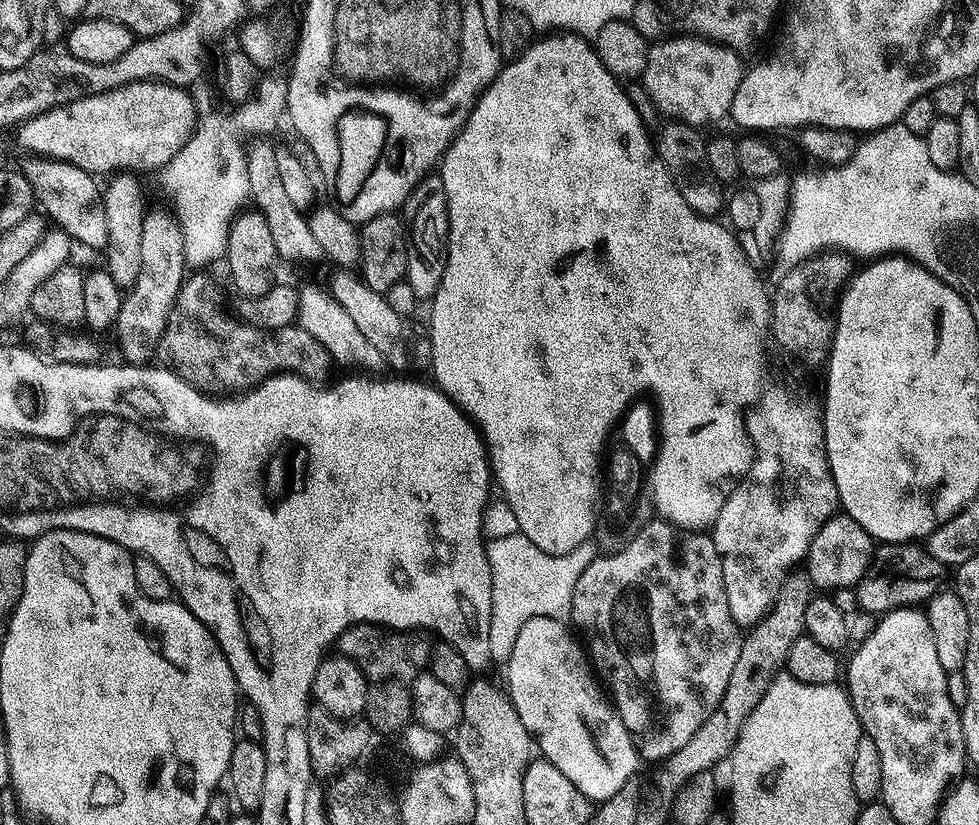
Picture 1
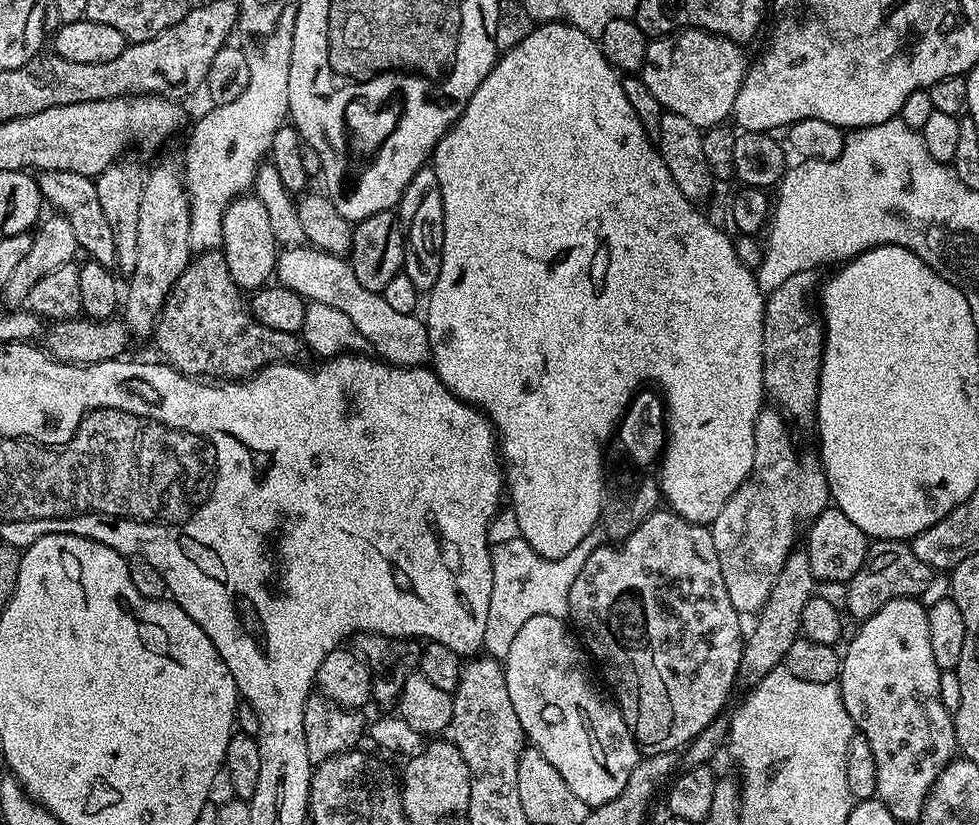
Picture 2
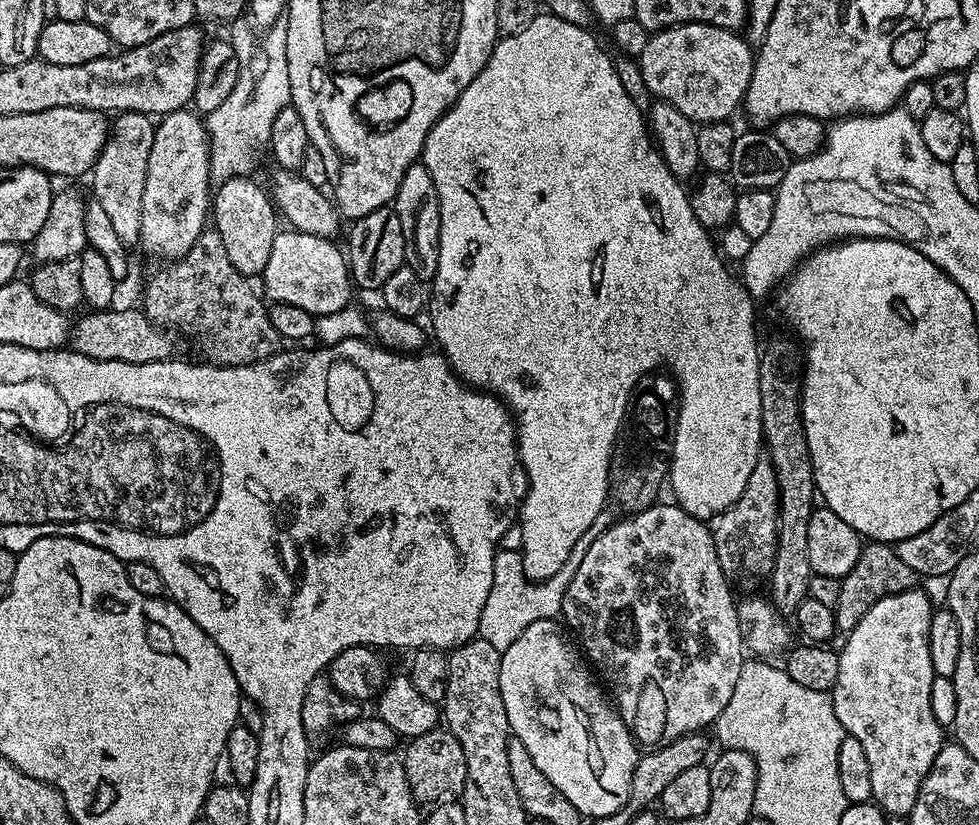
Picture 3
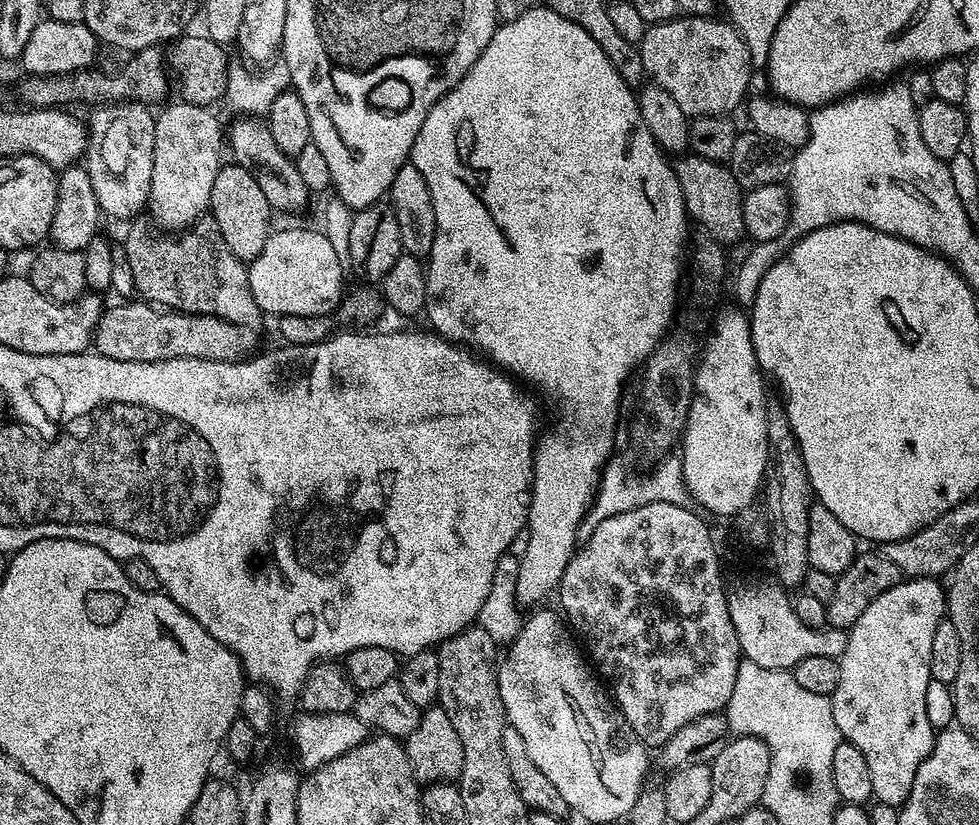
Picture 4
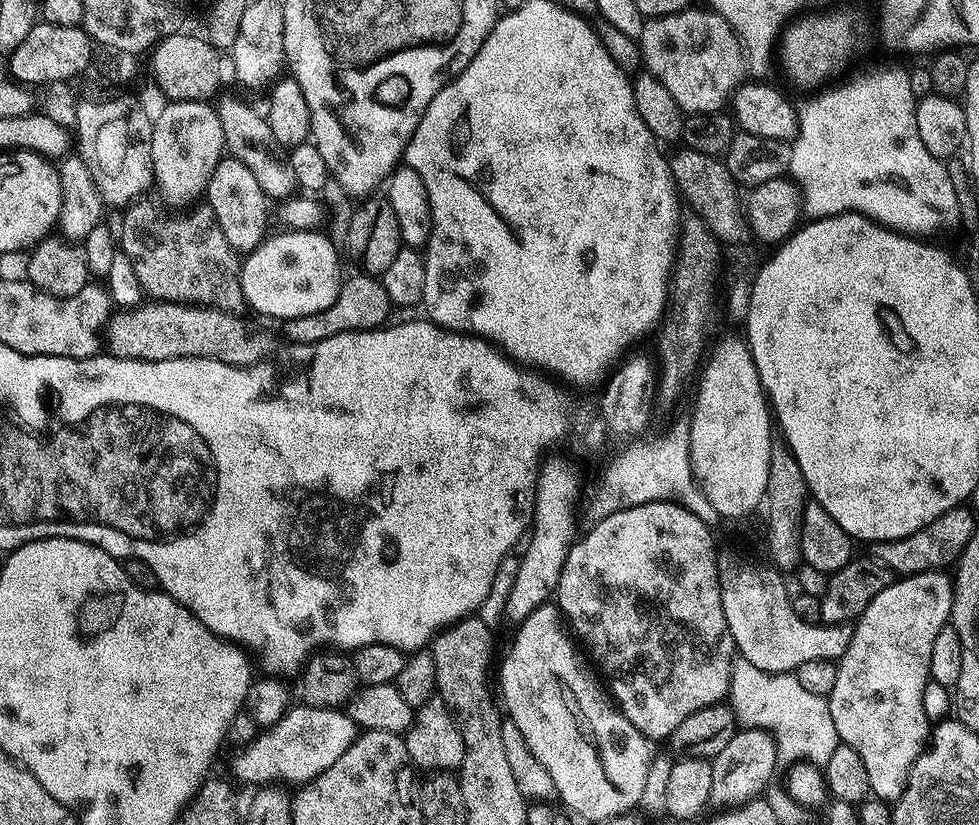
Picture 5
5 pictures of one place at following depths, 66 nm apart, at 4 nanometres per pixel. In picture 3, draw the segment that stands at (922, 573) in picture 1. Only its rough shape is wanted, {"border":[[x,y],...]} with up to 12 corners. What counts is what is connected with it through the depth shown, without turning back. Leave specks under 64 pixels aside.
{"border":[[868,542],[840,580],[836,627],[847,634],[866,610],[917,587],[895,547]]}

